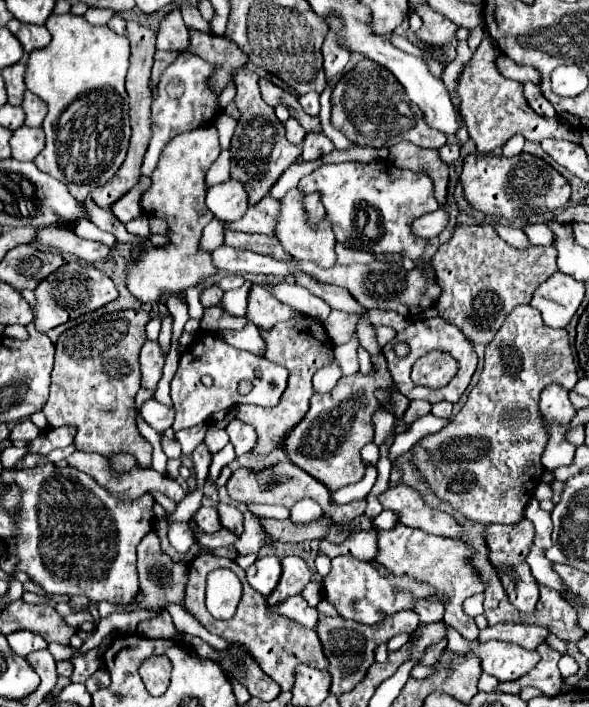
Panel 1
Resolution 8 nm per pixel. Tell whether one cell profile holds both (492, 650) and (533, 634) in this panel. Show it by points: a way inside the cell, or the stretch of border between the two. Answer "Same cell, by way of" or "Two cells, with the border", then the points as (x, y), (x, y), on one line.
Two cells, with the border (478, 639), (481, 643), (499, 640), (515, 643), (515, 645), (523, 646), (523, 649), (537, 650)

